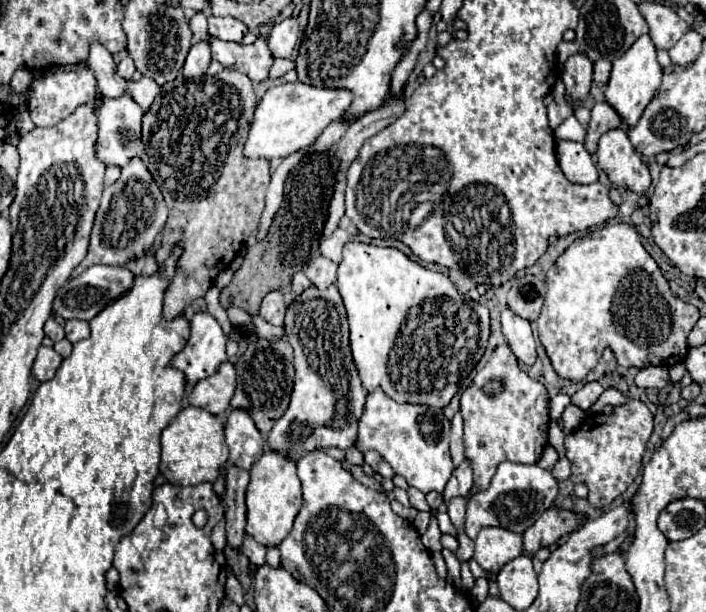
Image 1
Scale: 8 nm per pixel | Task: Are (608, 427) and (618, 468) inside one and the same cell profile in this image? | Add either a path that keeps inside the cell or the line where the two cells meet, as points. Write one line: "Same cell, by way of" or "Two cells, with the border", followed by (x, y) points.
Same cell, by way of (613, 436)

